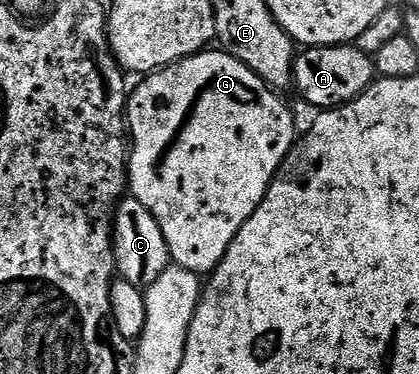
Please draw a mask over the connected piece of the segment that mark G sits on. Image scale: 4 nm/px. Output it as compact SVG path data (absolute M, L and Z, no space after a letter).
M206 49L197 55L179 60L169 67L162 67L160 71L152 72L140 80L137 88L132 88L127 99L127 135L131 140L131 146L127 151L127 187L132 198L137 199L155 217L159 223L159 229L163 231L163 241L167 241L170 260L176 266L187 269L191 273L202 277L208 276L221 264L231 241L239 233L242 225L249 220L251 213L265 199L267 189L271 181L277 175L281 162L289 155L295 140L298 138L299 130L293 124L293 111L280 99L278 92L269 87L255 72L247 69L243 61L228 55L220 49Z

